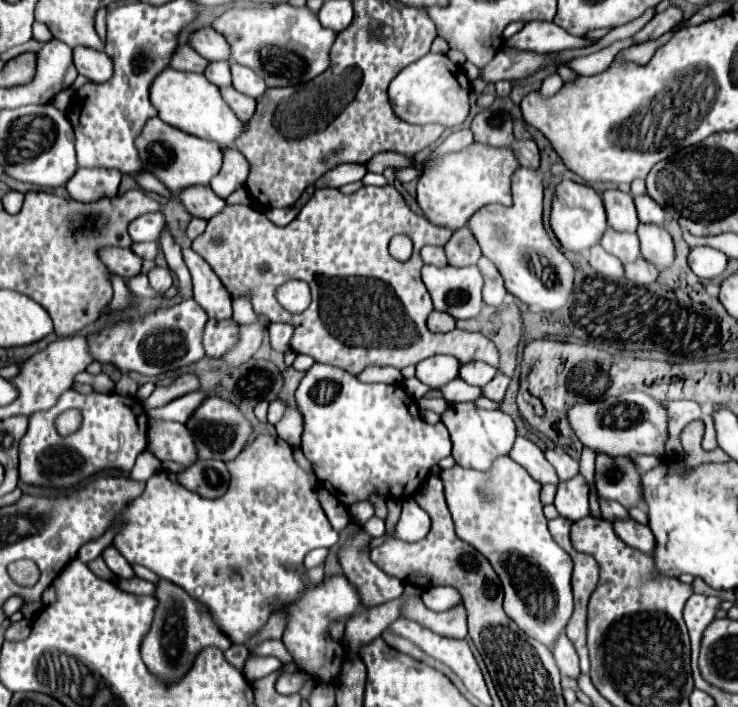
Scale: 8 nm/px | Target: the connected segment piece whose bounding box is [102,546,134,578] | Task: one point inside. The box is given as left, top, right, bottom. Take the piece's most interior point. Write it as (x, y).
(113, 558)

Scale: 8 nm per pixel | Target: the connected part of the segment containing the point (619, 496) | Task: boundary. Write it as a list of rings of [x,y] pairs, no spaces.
[[[596,456],[596,488],[598,494],[632,508],[640,498],[640,474],[630,458]]]

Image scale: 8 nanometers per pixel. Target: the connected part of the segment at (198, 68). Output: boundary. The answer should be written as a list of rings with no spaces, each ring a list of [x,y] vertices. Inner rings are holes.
[[[178,46],[170,60],[172,60],[170,64],[174,70],[184,70],[184,72],[198,72],[200,74],[208,66],[208,62],[200,54],[196,54],[190,46]]]

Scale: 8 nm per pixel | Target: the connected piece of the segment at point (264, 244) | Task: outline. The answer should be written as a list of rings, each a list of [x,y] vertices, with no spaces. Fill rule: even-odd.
[[[386,184],[382,188],[374,188],[374,186],[362,186],[358,192],[346,196],[334,188],[322,188],[322,190],[316,190],[314,196],[304,204],[304,208],[300,210],[300,214],[284,228],[272,224],[262,212],[250,208],[250,206],[226,206],[222,212],[218,212],[214,218],[208,220],[208,226],[206,226],[206,232],[202,236],[198,236],[194,242],[192,242],[192,250],[198,252],[208,264],[210,268],[214,270],[214,274],[220,278],[220,282],[224,284],[224,288],[228,290],[230,298],[240,298],[240,296],[248,296],[250,302],[252,302],[252,308],[256,314],[264,314],[270,322],[286,322],[290,326],[294,326],[294,334],[292,334],[292,340],[290,340],[290,348],[298,354],[308,354],[312,356],[316,362],[320,364],[330,364],[330,366],[336,366],[336,368],[342,368],[350,374],[360,374],[366,366],[392,366],[392,368],[406,368],[406,366],[416,366],[420,360],[426,360],[430,356],[436,356],[436,354],[448,354],[448,356],[454,356],[458,358],[462,364],[464,362],[474,362],[474,360],[480,360],[480,362],[486,362],[490,366],[498,366],[498,350],[496,346],[490,342],[490,338],[486,338],[484,334],[476,334],[476,332],[464,332],[464,330],[452,330],[452,332],[446,332],[446,334],[434,334],[426,328],[426,318],[430,314],[430,296],[422,296],[422,294],[428,294],[426,286],[422,284],[420,280],[420,268],[422,268],[422,258],[420,258],[420,248],[426,246],[426,244],[432,244],[432,246],[444,246],[452,236],[452,230],[448,228],[436,228],[432,226],[430,222],[426,222],[424,216],[420,214],[414,214],[408,204],[404,202],[404,198],[400,196],[400,192],[392,186],[392,184]],[[396,234],[404,234],[408,236],[412,242],[414,242],[414,252],[412,252],[412,258],[408,262],[398,262],[396,258],[390,256],[388,252],[388,244],[392,240],[392,236]],[[262,264],[268,264],[270,270],[268,272],[260,272],[260,266]],[[288,280],[304,280],[308,286],[310,286],[310,292],[312,292],[312,304],[302,312],[302,314],[290,314],[288,310],[284,310],[278,300],[276,300],[276,290],[288,282]]]

